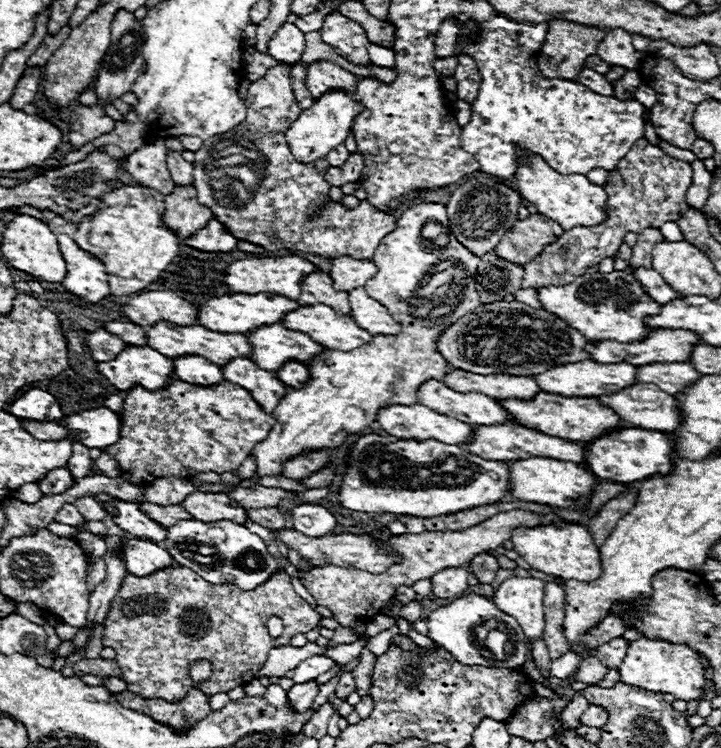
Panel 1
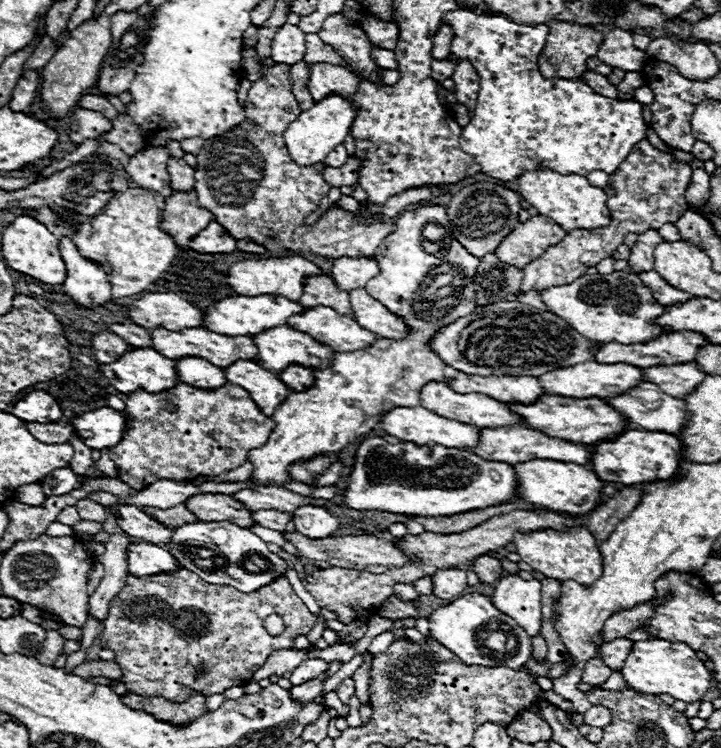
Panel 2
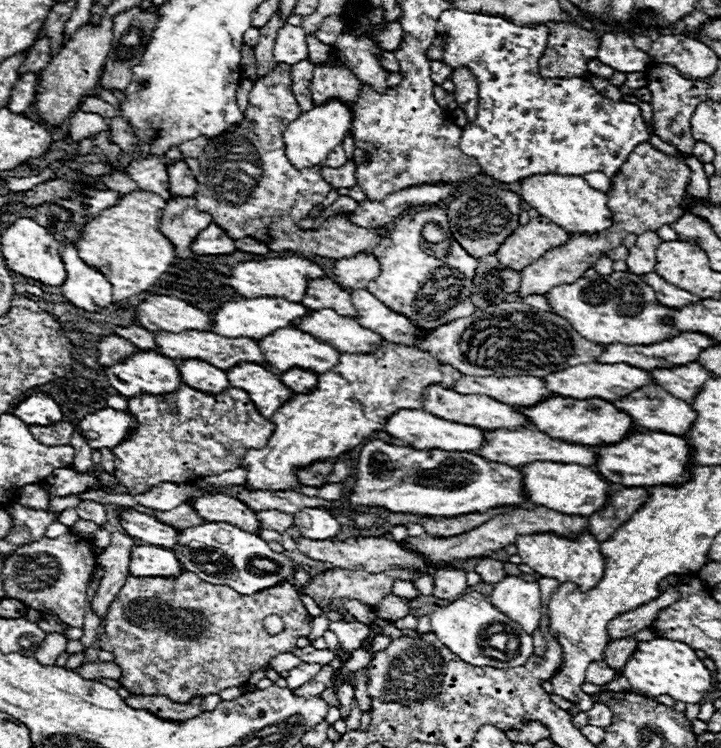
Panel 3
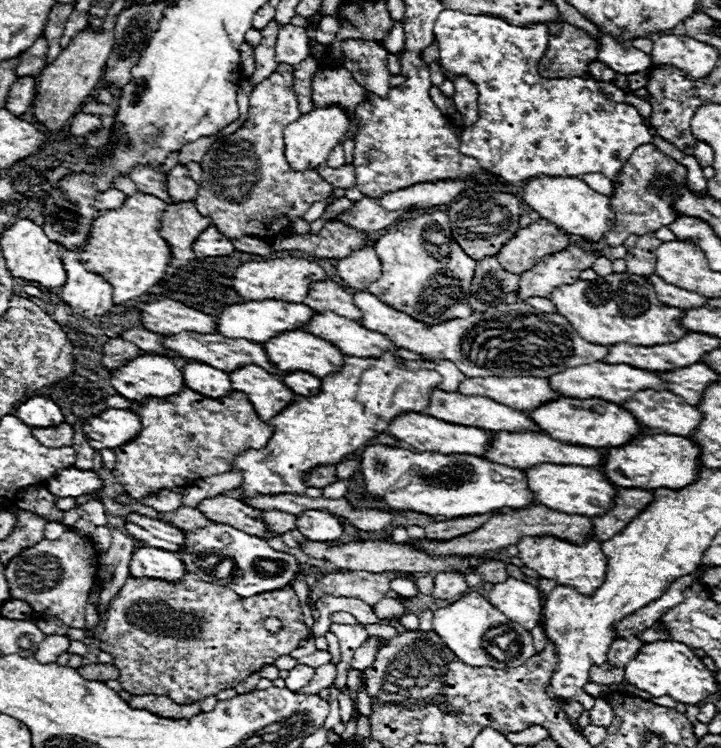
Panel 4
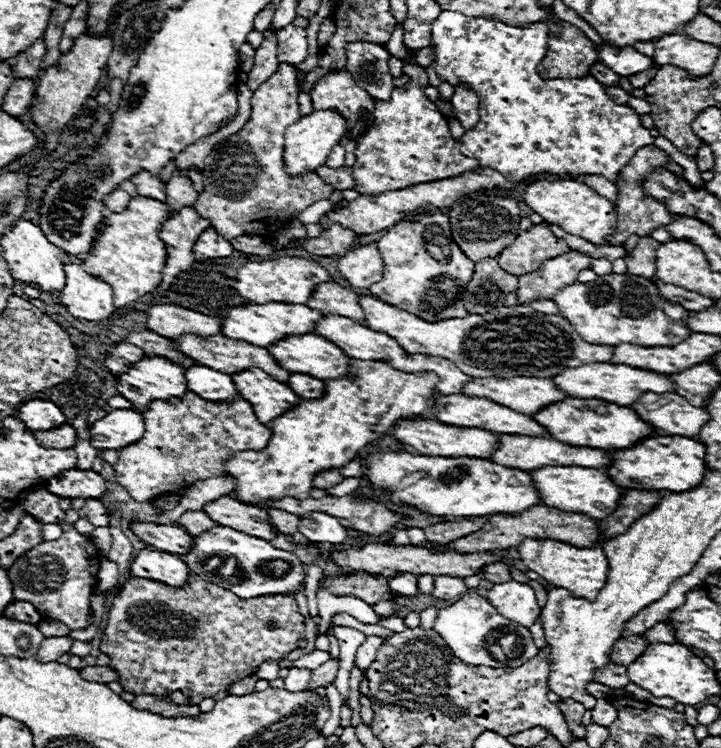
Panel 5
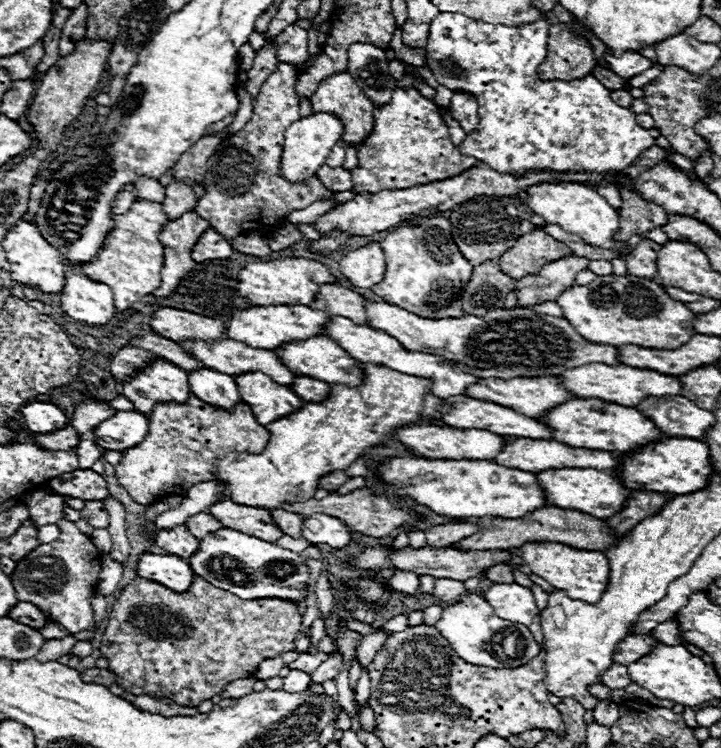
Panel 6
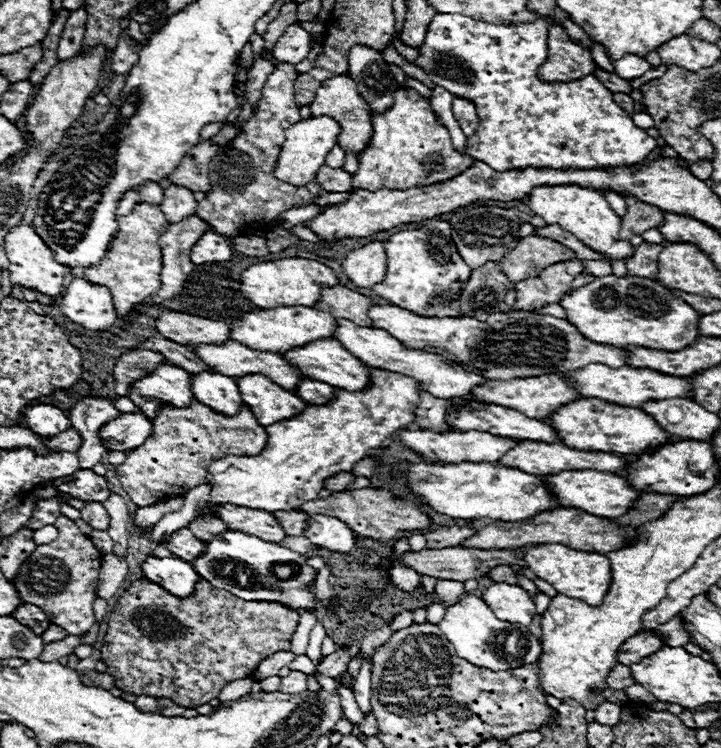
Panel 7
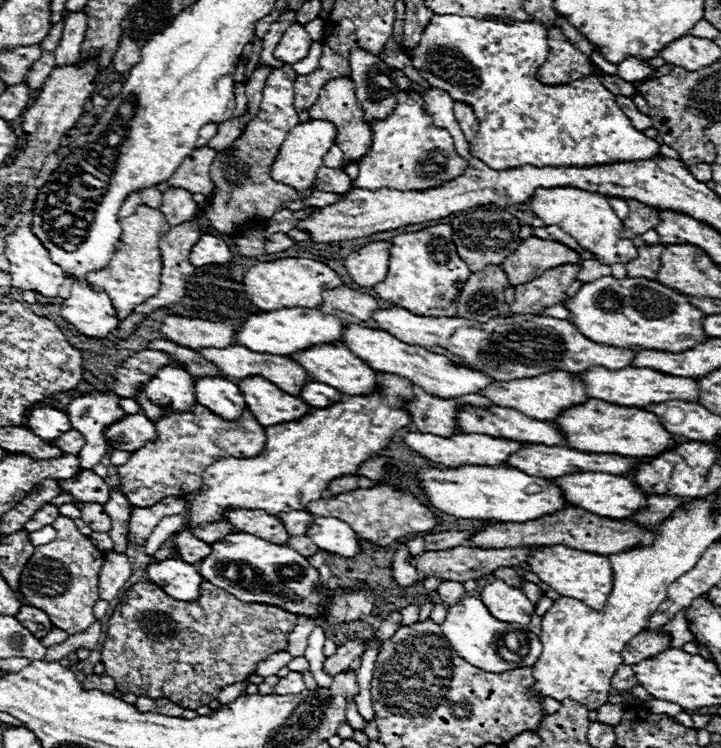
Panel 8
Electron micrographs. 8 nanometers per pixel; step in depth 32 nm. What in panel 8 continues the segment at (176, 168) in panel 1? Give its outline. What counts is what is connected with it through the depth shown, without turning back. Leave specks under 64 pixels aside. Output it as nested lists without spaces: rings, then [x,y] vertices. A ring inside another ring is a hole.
[[[168,188],[164,192],[164,202],[160,206],[160,210],[166,214],[166,220],[170,226],[176,226],[180,222],[186,222],[188,218],[192,218],[196,214],[196,202],[192,198],[192,192],[184,190],[184,188]]]

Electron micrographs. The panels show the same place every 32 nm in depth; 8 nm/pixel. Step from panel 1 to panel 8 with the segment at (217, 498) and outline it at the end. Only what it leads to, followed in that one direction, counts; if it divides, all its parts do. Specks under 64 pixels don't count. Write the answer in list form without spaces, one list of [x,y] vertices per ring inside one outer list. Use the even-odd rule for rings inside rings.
[[[226,508],[224,518],[236,530],[244,530],[246,534],[256,534],[258,538],[264,538],[268,542],[284,544],[288,540],[288,532],[284,530],[284,524],[278,518],[266,514],[264,510]]]

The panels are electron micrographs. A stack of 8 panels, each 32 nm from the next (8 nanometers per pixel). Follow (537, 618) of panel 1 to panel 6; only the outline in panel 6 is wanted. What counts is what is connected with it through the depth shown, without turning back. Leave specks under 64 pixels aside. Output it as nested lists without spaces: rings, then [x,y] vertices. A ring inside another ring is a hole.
[[[516,582],[512,584],[494,584],[484,594],[486,602],[500,614],[500,618],[510,622],[520,622],[524,626],[530,626],[532,620],[540,614],[534,594],[530,588],[520,586]]]

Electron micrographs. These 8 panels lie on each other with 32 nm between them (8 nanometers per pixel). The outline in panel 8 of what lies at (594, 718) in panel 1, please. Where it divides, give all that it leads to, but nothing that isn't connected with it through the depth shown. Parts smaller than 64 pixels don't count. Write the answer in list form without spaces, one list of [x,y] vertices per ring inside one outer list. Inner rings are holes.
[[[606,702],[604,706],[600,706],[596,710],[596,714],[598,714],[596,720],[602,722],[602,724],[608,724],[608,726],[616,726],[622,720],[622,712],[624,712],[622,704],[610,704],[610,702]]]

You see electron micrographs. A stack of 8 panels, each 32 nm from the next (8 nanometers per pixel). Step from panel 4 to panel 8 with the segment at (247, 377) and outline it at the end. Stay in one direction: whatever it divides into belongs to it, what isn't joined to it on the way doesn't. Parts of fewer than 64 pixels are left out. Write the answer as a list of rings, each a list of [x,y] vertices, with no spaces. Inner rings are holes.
[[[262,376],[240,378],[238,386],[248,410],[252,410],[252,414],[264,428],[302,418],[310,408],[302,398],[280,390]]]

